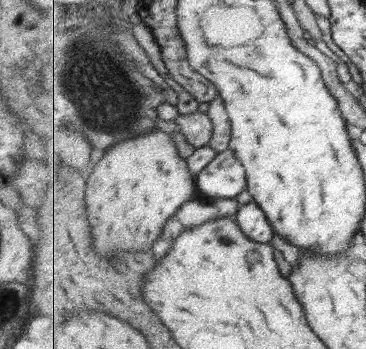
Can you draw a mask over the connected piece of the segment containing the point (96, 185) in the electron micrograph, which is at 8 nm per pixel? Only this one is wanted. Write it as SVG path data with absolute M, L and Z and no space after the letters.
M161 130L123 140L95 157L92 168L86 174L86 202L95 250L105 260L121 256L121 252L149 252L157 238L161 238L167 220L178 214L182 204L191 199L195 187L197 189L196 178L189 173L185 159L179 156L175 140L173 142L171 136Z

